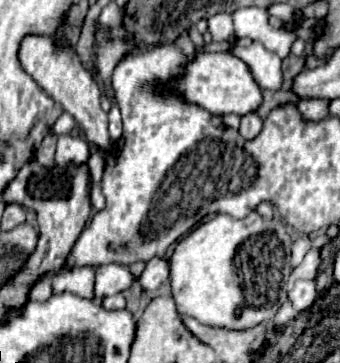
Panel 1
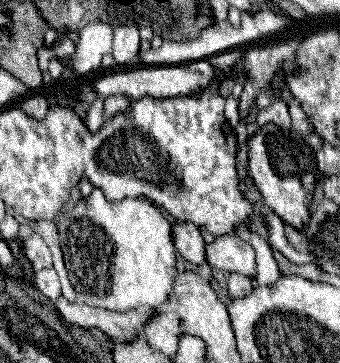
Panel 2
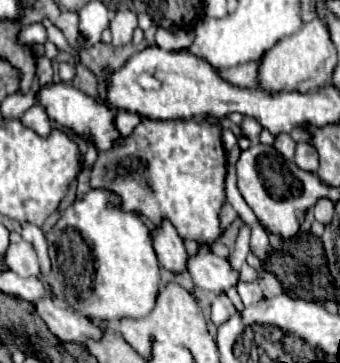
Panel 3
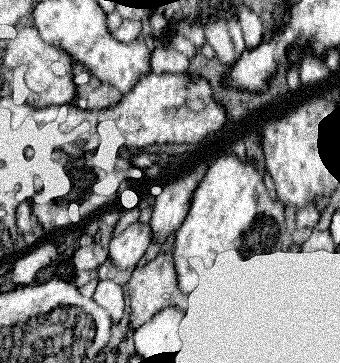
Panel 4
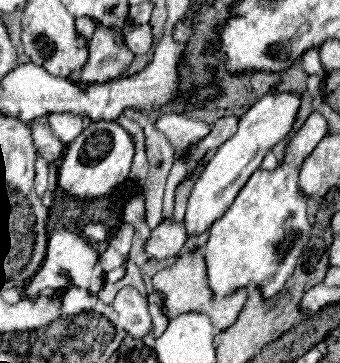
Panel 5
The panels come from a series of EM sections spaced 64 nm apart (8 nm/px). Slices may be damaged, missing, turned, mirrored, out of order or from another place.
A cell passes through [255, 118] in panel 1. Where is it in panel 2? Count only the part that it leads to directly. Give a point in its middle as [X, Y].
[95, 120]

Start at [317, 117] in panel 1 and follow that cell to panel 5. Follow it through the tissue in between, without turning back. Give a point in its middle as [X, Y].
[256, 243]

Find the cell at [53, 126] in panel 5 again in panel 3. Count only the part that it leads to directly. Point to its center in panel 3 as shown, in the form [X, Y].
[286, 146]

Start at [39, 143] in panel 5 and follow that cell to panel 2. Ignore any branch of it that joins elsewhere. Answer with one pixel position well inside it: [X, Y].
[301, 123]

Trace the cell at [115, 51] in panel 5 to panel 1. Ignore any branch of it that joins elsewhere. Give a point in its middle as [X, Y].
[175, 163]

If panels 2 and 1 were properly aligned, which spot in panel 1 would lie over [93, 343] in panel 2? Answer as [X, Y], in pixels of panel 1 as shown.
[264, 353]

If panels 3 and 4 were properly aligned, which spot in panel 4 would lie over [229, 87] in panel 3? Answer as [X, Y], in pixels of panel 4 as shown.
[120, 109]

